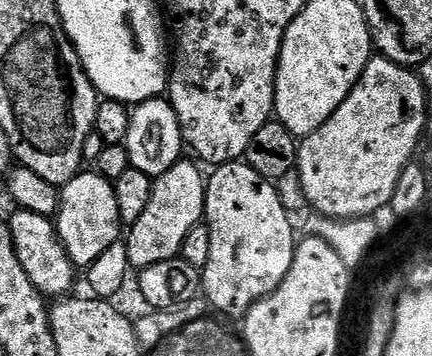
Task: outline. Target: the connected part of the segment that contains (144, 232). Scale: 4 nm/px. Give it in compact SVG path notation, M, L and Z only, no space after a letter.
M180 158L173 166L169 166L169 170L165 170L165 174L154 177L153 198L149 198L149 206L145 206L141 218L137 218L137 222L126 229L125 243L132 269L142 270L157 266L157 262L176 259L183 251L189 230L204 223L207 211L207 176L194 159L187 159Z

